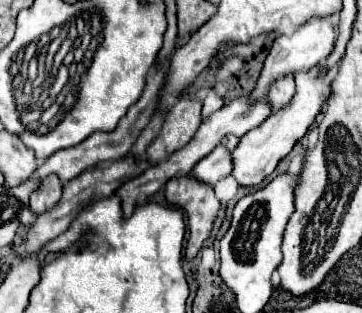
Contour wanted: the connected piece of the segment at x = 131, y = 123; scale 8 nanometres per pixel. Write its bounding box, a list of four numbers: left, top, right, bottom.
[35,65,165,185]

